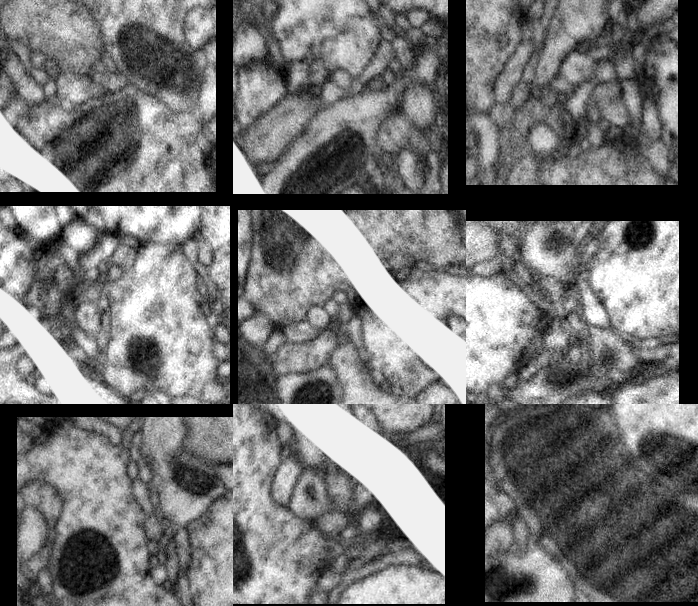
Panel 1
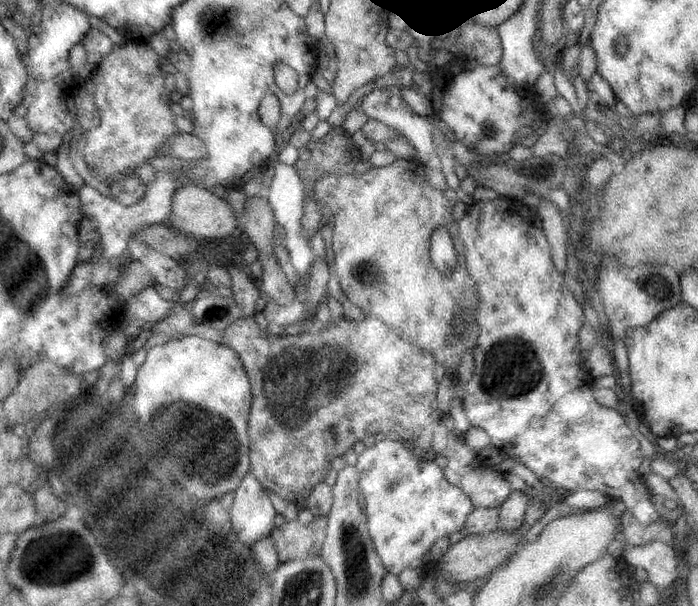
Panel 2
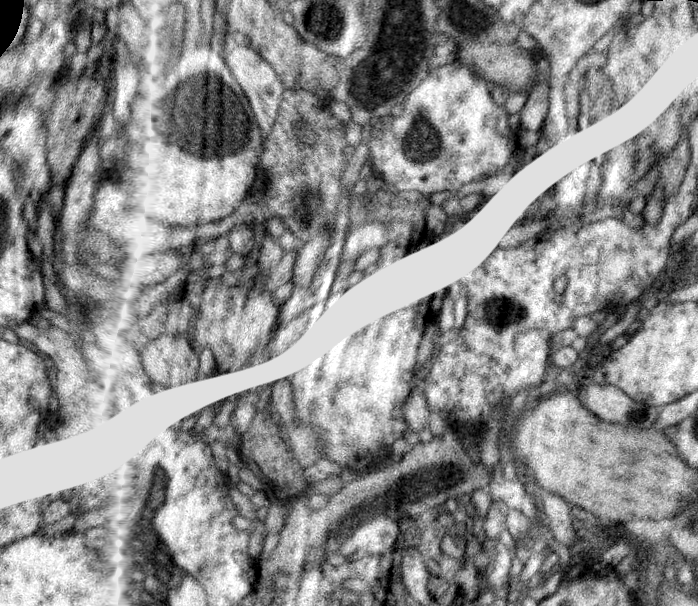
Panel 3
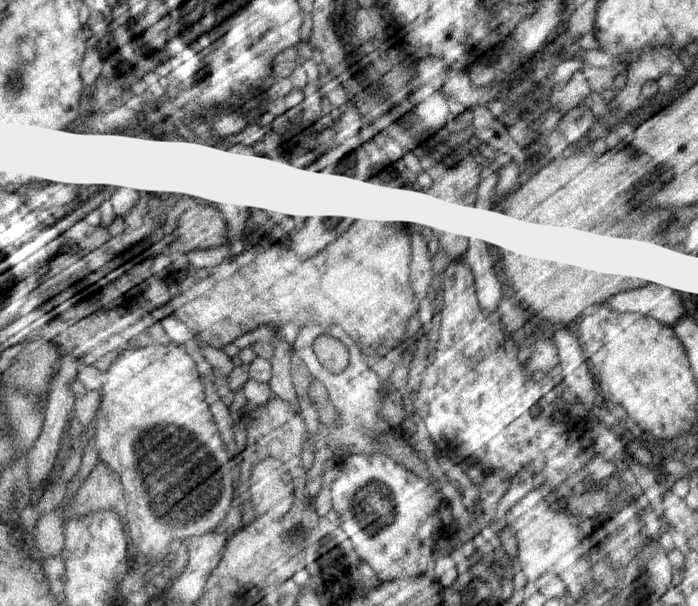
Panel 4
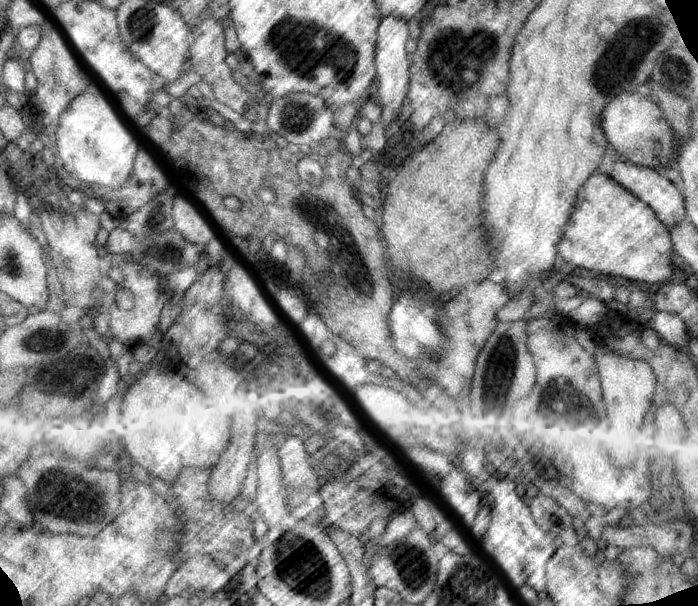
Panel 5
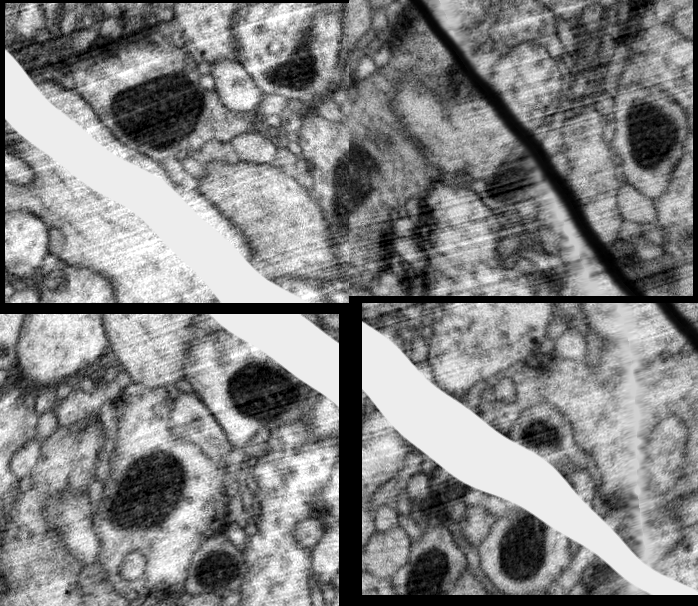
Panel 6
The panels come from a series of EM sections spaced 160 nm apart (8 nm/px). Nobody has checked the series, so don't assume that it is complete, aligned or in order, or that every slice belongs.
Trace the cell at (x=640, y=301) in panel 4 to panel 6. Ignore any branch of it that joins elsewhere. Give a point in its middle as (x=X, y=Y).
(x=4, y=320)

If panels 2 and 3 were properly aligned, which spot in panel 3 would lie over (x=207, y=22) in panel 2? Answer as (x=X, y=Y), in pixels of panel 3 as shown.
(x=147, y=584)

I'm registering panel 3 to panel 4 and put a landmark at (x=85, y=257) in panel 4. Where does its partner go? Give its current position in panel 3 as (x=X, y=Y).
(x=61, y=283)

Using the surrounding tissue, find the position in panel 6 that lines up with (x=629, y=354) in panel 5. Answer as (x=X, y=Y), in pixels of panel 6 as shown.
(x=56, y=476)

